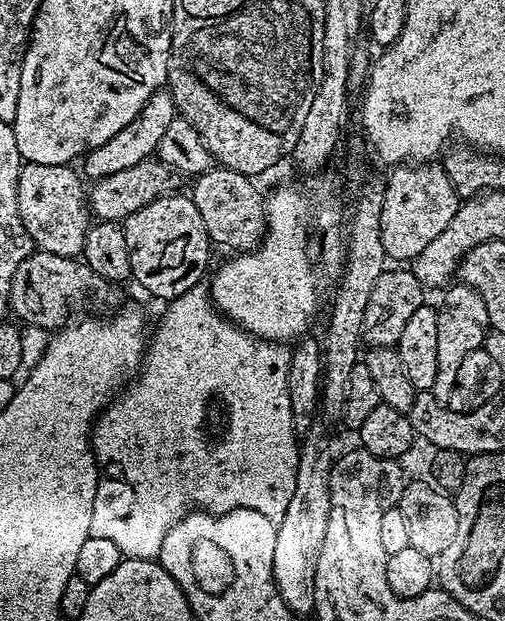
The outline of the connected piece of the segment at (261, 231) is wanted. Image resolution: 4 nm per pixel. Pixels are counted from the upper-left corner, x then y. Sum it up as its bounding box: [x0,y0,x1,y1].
[189,168,267,252]

